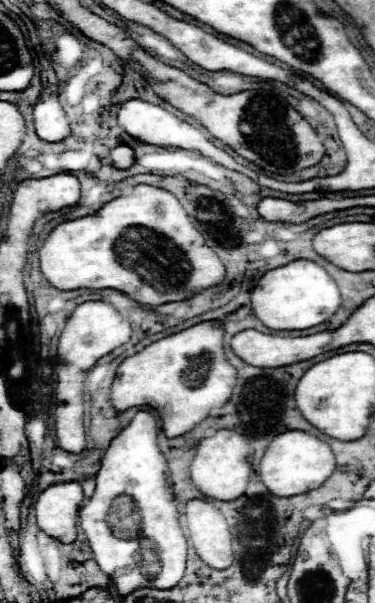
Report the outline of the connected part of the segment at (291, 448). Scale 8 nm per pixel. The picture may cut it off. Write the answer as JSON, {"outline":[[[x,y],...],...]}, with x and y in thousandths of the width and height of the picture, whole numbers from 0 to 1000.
{"outline":[[[765,713],[744,720],[712,743],[707,756],[696,760],[691,789],[733,823],[787,823],[851,809],[888,786],[888,779],[893,753],[867,730],[808,713]]]}

